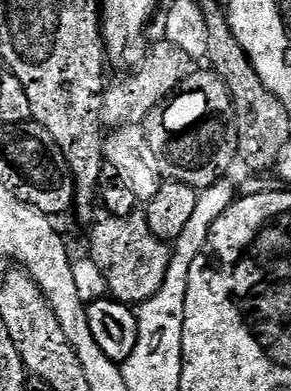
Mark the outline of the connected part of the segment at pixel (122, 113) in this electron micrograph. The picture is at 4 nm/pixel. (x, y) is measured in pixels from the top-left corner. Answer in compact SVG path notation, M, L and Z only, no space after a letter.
M159 40L159 45L151 44L149 46L146 58L142 64L133 71L122 75L122 78L114 86L107 88L102 94L102 111L100 120L103 126L111 130L128 129L131 126L141 126L145 116L153 108L161 106L184 83L176 75L190 75L188 63L196 63L188 54L185 54L180 47L176 47L168 40Z

